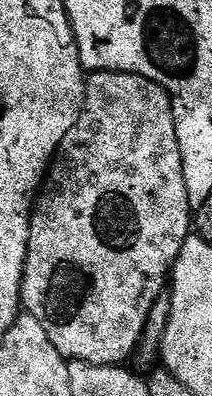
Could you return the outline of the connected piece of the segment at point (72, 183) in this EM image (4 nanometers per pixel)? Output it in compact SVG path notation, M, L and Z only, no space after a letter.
M91 72L88 76L86 86L86 100L82 103L82 112L78 115L76 126L72 126L72 130L68 130L68 134L64 138L64 142L58 147L58 155L51 163L48 169L48 175L34 201L34 210L30 213L30 237L28 238L28 254L26 255L26 265L24 266L24 275L22 276L22 308L32 318L36 318L36 322L40 322L40 326L44 326L44 334L48 334L48 342L52 342L52 346L56 346L56 350L60 350L60 354L66 361L79 360L86 362L92 366L122 366L127 363L126 359L130 355L139 351L142 343L142 336L146 332L146 323L148 322L148 314L152 314L152 306L164 295L168 288L168 277L171 275L174 267L174 261L178 259L180 250L184 246L186 239L192 234L192 209L188 202L188 186L184 186L184 166L180 158L180 142L176 138L176 122L174 121L174 108L170 105L170 95L162 89L156 82L152 82L143 76L137 76L131 72Z

